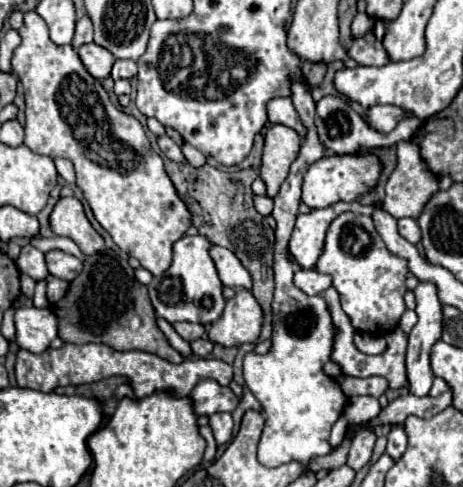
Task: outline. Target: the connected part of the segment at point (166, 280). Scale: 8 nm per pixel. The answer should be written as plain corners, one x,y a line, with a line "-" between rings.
184,235
174,243
174,259
166,273
156,275
148,285
152,305
158,317
166,319
168,323
176,321
190,321
190,323
214,323
224,311
224,297
222,297
222,281
216,273
216,265
210,257
212,243
204,235

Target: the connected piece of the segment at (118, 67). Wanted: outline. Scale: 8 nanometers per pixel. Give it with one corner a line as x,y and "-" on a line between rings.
116,59
114,67
112,67
112,79
132,79
136,75
136,63
134,61
120,61

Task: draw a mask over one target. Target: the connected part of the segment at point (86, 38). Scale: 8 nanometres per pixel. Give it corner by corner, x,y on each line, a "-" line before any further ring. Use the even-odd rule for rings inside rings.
84,15
82,19
76,21
76,33
74,33
72,45
74,45
74,49
78,49
80,45
90,43
90,41
92,41
92,21
88,15

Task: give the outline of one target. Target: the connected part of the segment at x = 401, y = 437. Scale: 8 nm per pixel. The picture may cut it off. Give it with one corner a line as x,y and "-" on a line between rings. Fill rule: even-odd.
396,425
388,433
386,453
396,461
396,459
402,457
404,451
406,451
406,431
404,431
404,425

